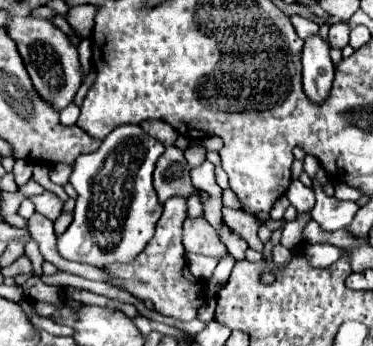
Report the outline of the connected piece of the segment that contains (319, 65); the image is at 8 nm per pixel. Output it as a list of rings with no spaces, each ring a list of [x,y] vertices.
[[[319,34],[305,40],[303,46],[303,90],[313,102],[327,98],[335,76],[335,64],[329,56],[329,42]]]

